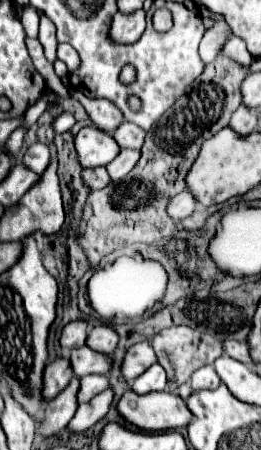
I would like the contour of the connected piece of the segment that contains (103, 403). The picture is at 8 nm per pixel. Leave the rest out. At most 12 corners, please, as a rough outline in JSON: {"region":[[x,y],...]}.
{"region":[[106,389],[82,403],[68,423],[86,431],[110,411],[114,391]]}

